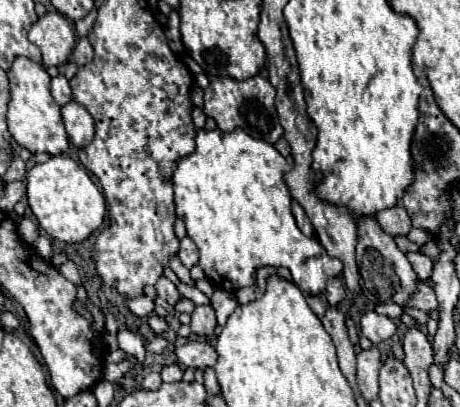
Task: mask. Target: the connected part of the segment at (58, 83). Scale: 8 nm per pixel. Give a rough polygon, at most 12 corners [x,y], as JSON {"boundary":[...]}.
{"boundary":[[63,74],[51,80],[57,104],[71,100],[71,86]]}

